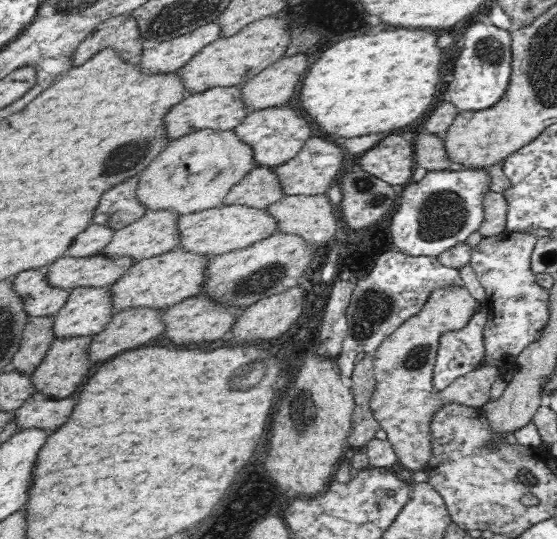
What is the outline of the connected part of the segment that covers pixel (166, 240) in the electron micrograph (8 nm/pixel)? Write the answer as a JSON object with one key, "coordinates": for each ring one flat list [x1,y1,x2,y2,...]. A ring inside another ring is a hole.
{"coordinates":[[172,208,149,210,142,218,127,224,123,228,117,229,113,240,107,244,107,248,102,252,110,253,111,255,131,255,139,260,140,258,170,251,180,246,183,242,183,231,179,227,182,216,179,211]]}

